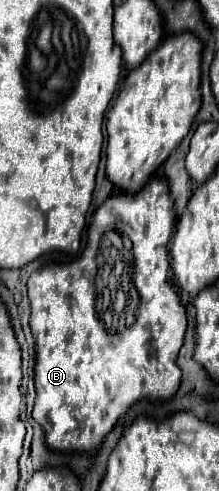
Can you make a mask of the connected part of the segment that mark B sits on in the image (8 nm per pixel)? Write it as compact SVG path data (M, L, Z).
M153 177L139 193L119 193L109 197L93 215L93 221L87 231L87 247L83 249L81 257L67 265L45 265L43 269L35 271L27 281L27 297L31 305L31 331L35 337L37 359L35 359L35 389L37 399L33 407L33 419L43 427L45 441L53 451L73 451L73 453L87 453L99 449L103 437L113 429L117 419L139 399L169 399L179 389L181 371L177 367L177 355L183 347L185 331L187 331L187 313L185 307L169 279L169 253L167 245L175 229L175 209L173 199L169 193L167 179Z

